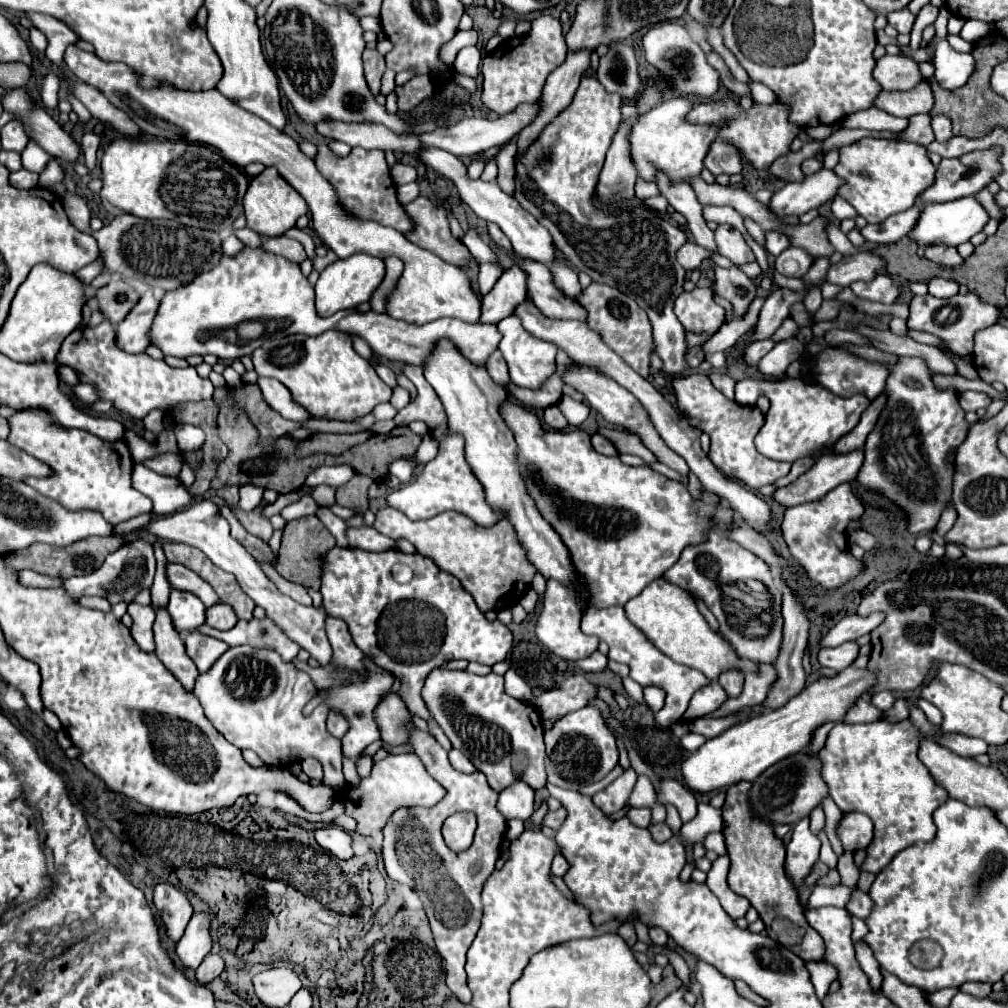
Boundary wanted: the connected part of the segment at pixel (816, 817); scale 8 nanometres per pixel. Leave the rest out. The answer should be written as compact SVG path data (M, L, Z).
M815 807L813 811L811 811L811 831L815 833L815 835L819 835L821 833L821 829L823 829L823 825L825 825L825 815L823 815L823 809L821 807Z

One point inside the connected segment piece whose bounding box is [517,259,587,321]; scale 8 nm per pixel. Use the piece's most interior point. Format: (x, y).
(543, 293)

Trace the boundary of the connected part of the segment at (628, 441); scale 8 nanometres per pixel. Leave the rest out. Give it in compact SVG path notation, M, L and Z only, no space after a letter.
M599 427L597 433L603 435L605 439L609 439L615 445L615 449L617 449L619 455L633 453L633 455L643 457L645 463L657 461L655 455L649 449L645 449L645 445L641 443L641 439L637 435L633 435L633 433L625 433L625 431L617 431L617 429L603 429L603 427Z

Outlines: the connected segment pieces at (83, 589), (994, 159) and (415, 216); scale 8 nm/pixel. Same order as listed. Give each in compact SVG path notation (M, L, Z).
M135 539L129 541L125 545L121 545L115 553L111 553L105 563L83 577L71 577L63 583L63 589L77 601L81 595L97 595L97 597L105 597L111 605L119 603L119 601L133 601L133 597L145 589L153 585L153 575L155 575L155 557L153 557L153 545L143 541L143 539Z
M989 147L985 151L973 151L967 153L959 159L943 159L937 167L937 175L935 175L935 183L921 193L921 201L925 203L945 203L945 201L955 201L959 197L967 197L967 195L975 195L977 191L985 189L991 181L995 181L999 177L999 173L1003 171L1001 163L1001 147Z
M417 197L405 205L405 213L409 213L409 219L413 221L413 229L409 233L403 233L409 241L439 255L451 265L457 265L461 269L469 267L469 261L473 257L469 249L451 235L445 209L437 207L427 197Z

